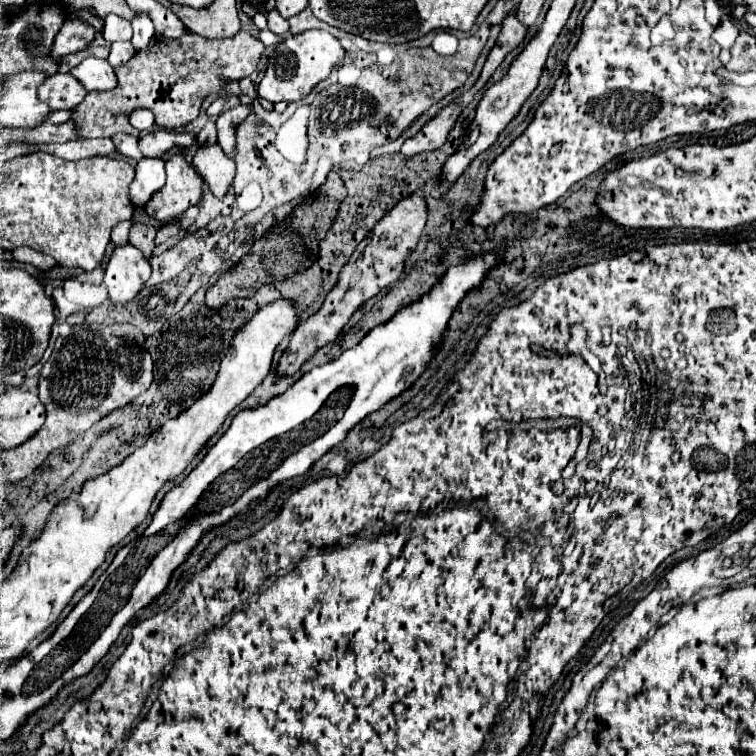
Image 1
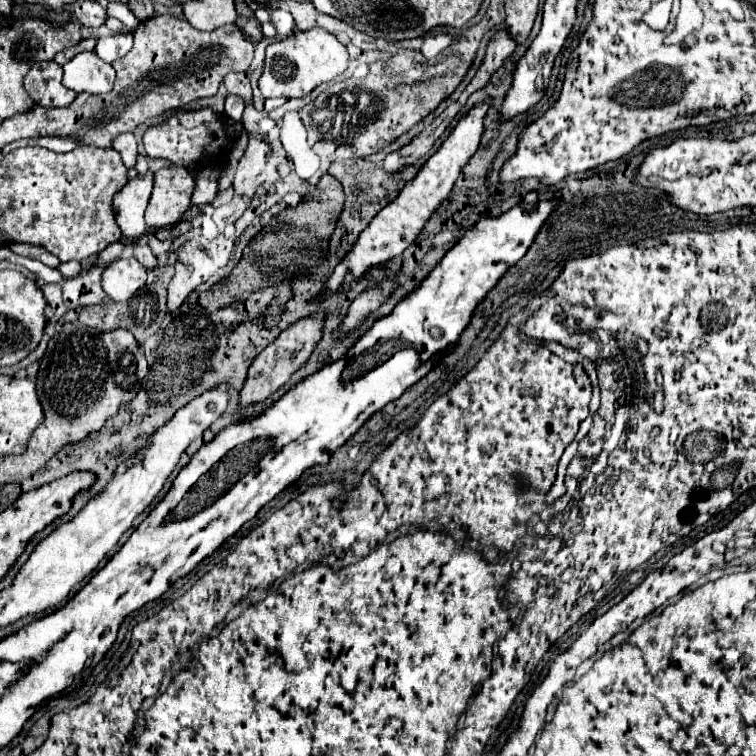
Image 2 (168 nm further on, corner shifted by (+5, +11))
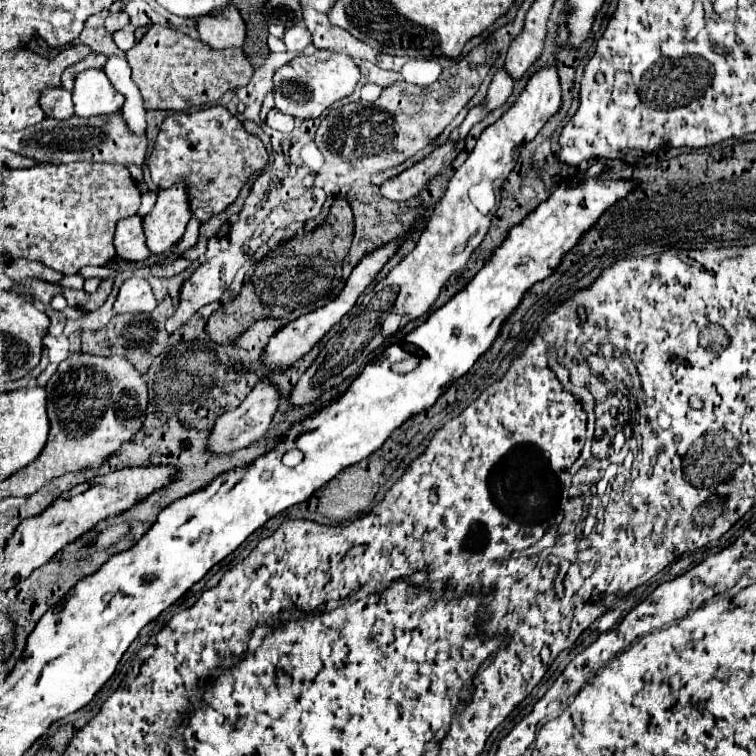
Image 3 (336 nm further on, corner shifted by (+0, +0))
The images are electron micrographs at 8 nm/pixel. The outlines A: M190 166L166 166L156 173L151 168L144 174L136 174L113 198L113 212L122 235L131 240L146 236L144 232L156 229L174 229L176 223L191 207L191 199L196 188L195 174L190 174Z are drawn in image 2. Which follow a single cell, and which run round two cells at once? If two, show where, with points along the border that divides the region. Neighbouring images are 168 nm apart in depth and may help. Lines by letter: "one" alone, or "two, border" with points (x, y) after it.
A: two, border (155, 173), (152, 177), (152, 189), (144, 211), (144, 221), (148, 230)

